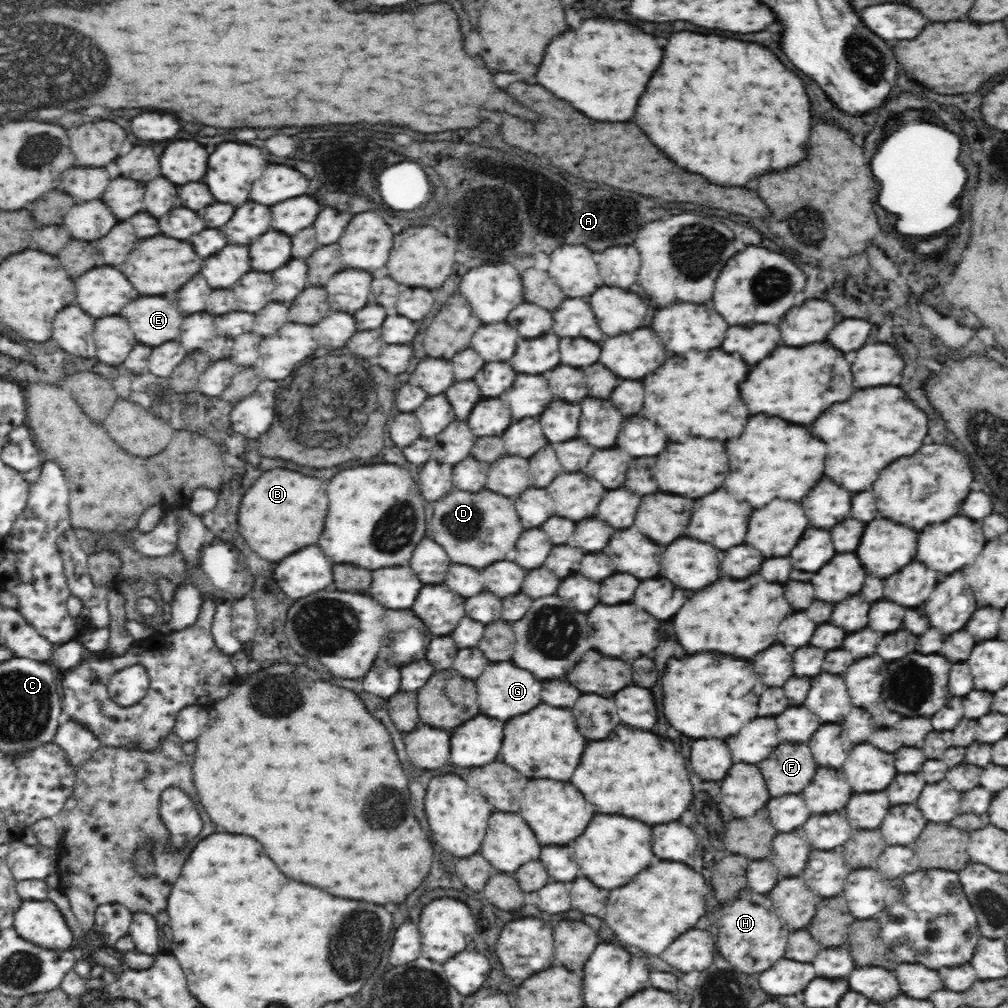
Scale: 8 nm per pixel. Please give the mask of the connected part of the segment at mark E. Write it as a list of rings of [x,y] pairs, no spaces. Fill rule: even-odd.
[[[142,296],[132,300],[124,306],[120,316],[130,322],[134,336],[148,346],[160,346],[176,340],[182,326],[178,304],[162,296]]]

